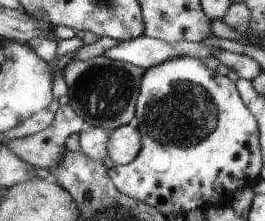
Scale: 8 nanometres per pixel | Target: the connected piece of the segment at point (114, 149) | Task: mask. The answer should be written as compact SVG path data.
M128 123L111 132L108 138L108 157L116 164L130 164L142 148L142 136L135 123Z

